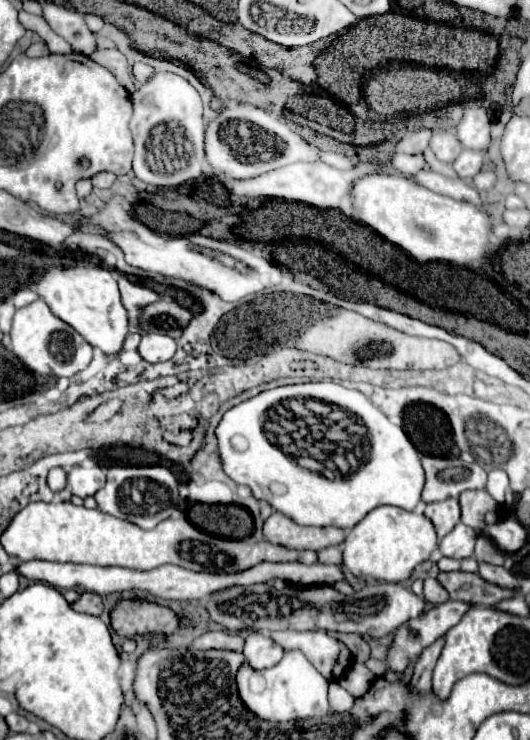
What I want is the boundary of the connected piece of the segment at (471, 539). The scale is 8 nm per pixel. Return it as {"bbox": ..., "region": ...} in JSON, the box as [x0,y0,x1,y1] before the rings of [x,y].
{"bbox":[440,523,476,559],"region":[[[458,523],[442,541],[440,541],[440,551],[444,557],[454,557],[454,559],[464,559],[474,555],[474,545],[476,545],[476,531],[464,523]]]}

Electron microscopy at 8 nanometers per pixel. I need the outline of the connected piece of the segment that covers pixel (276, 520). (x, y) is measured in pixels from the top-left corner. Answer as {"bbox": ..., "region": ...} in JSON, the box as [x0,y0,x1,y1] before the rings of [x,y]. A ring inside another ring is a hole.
{"bbox":[264,513,346,549],"region":[[[272,513],[264,523],[264,537],[272,545],[282,545],[288,549],[326,549],[332,545],[342,545],[346,541],[346,531],[338,527],[302,527],[282,513]]]}

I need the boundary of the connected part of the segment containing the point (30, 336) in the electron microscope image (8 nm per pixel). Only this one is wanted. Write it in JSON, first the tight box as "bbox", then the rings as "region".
{"bbox":[12,299,94,377],"region":[[[42,299],[22,307],[14,315],[12,323],[12,353],[22,359],[22,363],[40,375],[54,375],[54,377],[72,377],[78,371],[86,369],[94,357],[94,347],[82,339],[68,323],[60,321],[52,315],[48,305]]]}

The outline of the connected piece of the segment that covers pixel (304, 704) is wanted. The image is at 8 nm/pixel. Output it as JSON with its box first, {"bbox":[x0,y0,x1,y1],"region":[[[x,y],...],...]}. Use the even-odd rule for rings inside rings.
{"bbox":[236,651,328,723],"region":[[[286,651],[278,665],[262,671],[252,669],[250,663],[244,661],[236,673],[236,687],[244,707],[258,719],[270,723],[328,715],[328,681],[300,651]]]}

